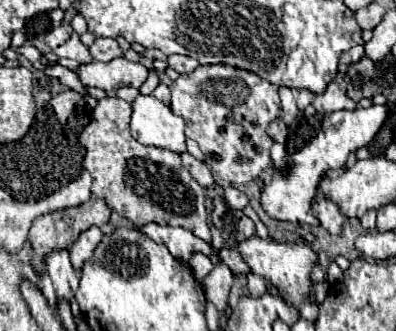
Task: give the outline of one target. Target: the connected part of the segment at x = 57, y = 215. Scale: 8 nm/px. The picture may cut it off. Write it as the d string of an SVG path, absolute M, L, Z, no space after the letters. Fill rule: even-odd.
M91 197L89 201L77 205L77 207L67 207L67 209L59 209L59 211L53 211L53 213L47 213L47 215L41 215L33 221L33 227L29 231L29 243L31 243L31 249L33 249L33 265L37 269L43 267L43 259L45 259L45 253L53 251L53 249L69 249L69 245L85 231L89 229L91 225L97 225L97 227L103 227L105 223L109 223L109 217L111 217L113 209L99 197Z

